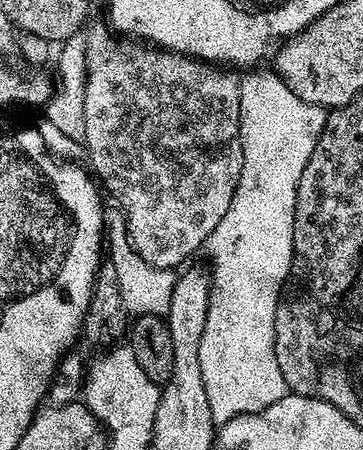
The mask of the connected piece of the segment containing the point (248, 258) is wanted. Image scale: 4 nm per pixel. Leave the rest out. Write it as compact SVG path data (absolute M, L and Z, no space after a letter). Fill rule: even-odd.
M264 68L253 69L240 78L242 172L226 216L222 216L218 228L210 232L206 243L206 251L213 262L210 277L214 301L209 305L206 328L202 332L200 359L206 400L210 400L212 421L216 424L234 420L234 416L270 408L274 400L282 400L282 396L289 393L286 380L282 380L282 368L278 368L278 360L274 356L274 316L276 305L280 303L280 292L292 273L298 180L302 176L302 168L306 168L306 160L310 160L310 152L314 152L322 136L329 116L325 107L294 96L279 74L271 69L260 69Z

